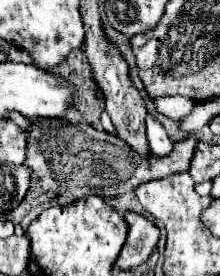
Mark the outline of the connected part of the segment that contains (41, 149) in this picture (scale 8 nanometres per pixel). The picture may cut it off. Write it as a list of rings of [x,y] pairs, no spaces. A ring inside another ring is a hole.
[[[36,118],[28,128],[28,146],[26,146],[26,166],[38,176],[44,192],[56,194],[66,202],[76,202],[86,196],[98,196],[106,202],[132,192],[140,182],[150,182],[152,178],[166,178],[168,174],[186,172],[196,148],[196,138],[186,138],[174,144],[168,158],[156,158],[156,154],[140,156],[132,146],[122,142],[118,134],[96,130],[92,124],[78,122],[72,124],[72,130],[66,132],[70,124],[62,118]]]

